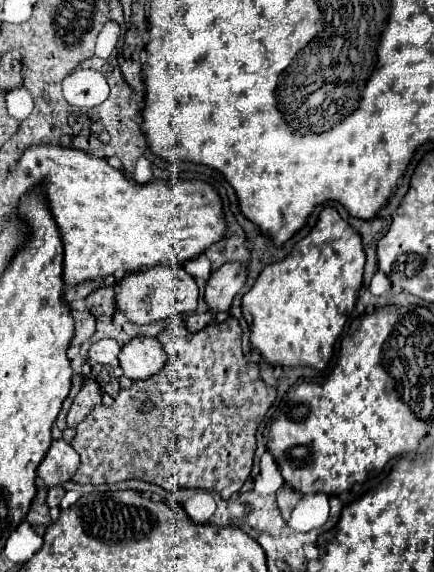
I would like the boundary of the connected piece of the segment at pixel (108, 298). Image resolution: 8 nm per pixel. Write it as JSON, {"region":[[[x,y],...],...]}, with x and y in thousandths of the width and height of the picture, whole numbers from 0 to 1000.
{"region":[[[237,502],[237,505],[224,505],[219,512],[210,512],[200,523],[196,523],[205,544],[228,554],[228,551],[251,551],[260,554],[270,547],[270,537],[265,537],[265,509],[256,502]]]}

